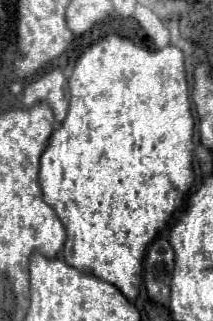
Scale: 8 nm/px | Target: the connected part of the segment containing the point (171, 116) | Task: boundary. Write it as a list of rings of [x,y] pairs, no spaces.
[[[109,33],[105,37],[101,37],[97,43],[93,43],[91,47],[87,47],[83,51],[83,55],[77,59],[75,69],[71,73],[69,79],[69,89],[71,89],[71,101],[69,101],[69,111],[65,117],[65,121],[51,133],[47,147],[41,155],[41,169],[39,169],[39,183],[43,189],[43,199],[47,205],[51,205],[57,213],[57,217],[61,219],[61,223],[65,225],[67,231],[67,241],[63,247],[63,259],[85,271],[85,273],[93,273],[99,279],[113,283],[127,299],[135,299],[141,287],[141,269],[143,269],[143,257],[145,257],[145,249],[148,249],[151,239],[162,230],[163,225],[169,221],[169,217],[175,213],[175,209],[179,209],[185,193],[191,189],[193,185],[193,167],[191,167],[191,159],[193,159],[193,117],[191,117],[191,105],[189,105],[189,95],[187,95],[187,81],[185,81],[185,67],[183,67],[183,53],[169,45],[165,49],[147,49],[141,45],[135,45],[131,39],[121,37],[117,33]]]

